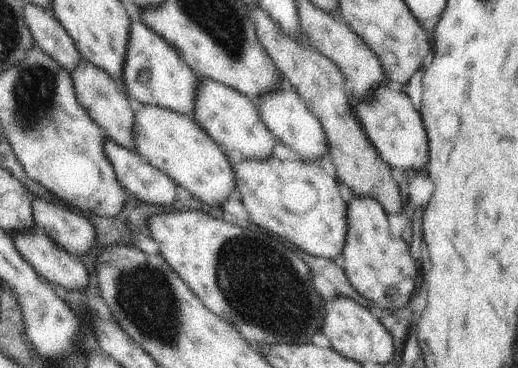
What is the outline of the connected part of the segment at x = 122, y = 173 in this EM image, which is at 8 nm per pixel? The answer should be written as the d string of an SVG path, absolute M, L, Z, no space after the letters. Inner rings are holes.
M105 136L103 152L113 164L115 176L126 192L139 200L171 209L178 196L175 194L176 182L167 174L153 166L143 156L127 150Z

